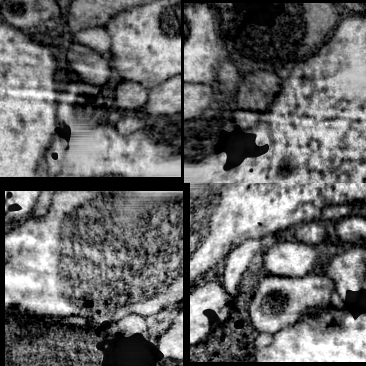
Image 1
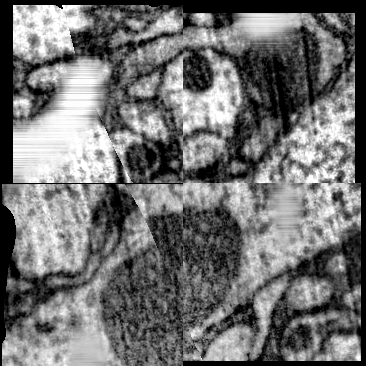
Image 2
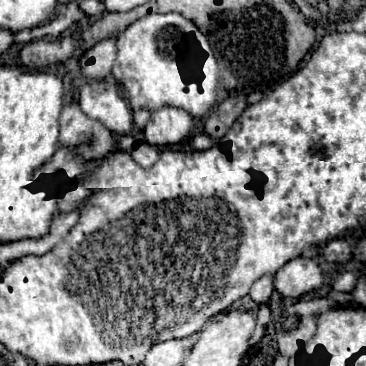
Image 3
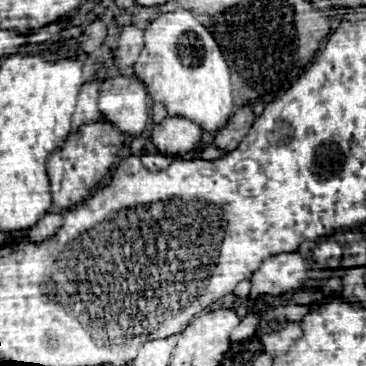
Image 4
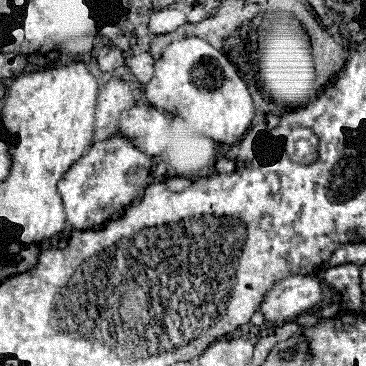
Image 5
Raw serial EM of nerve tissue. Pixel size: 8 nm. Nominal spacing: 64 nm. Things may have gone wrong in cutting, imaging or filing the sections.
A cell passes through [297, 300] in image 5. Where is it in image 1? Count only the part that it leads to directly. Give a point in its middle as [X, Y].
[287, 259]

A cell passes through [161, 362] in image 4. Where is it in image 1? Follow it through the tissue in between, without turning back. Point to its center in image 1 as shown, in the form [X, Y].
[132, 326]

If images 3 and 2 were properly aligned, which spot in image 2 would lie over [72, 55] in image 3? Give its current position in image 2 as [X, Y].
[122, 72]

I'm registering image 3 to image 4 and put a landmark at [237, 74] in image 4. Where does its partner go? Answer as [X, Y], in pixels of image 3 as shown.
[224, 68]

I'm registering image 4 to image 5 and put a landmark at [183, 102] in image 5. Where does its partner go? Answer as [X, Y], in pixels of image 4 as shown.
[169, 78]

